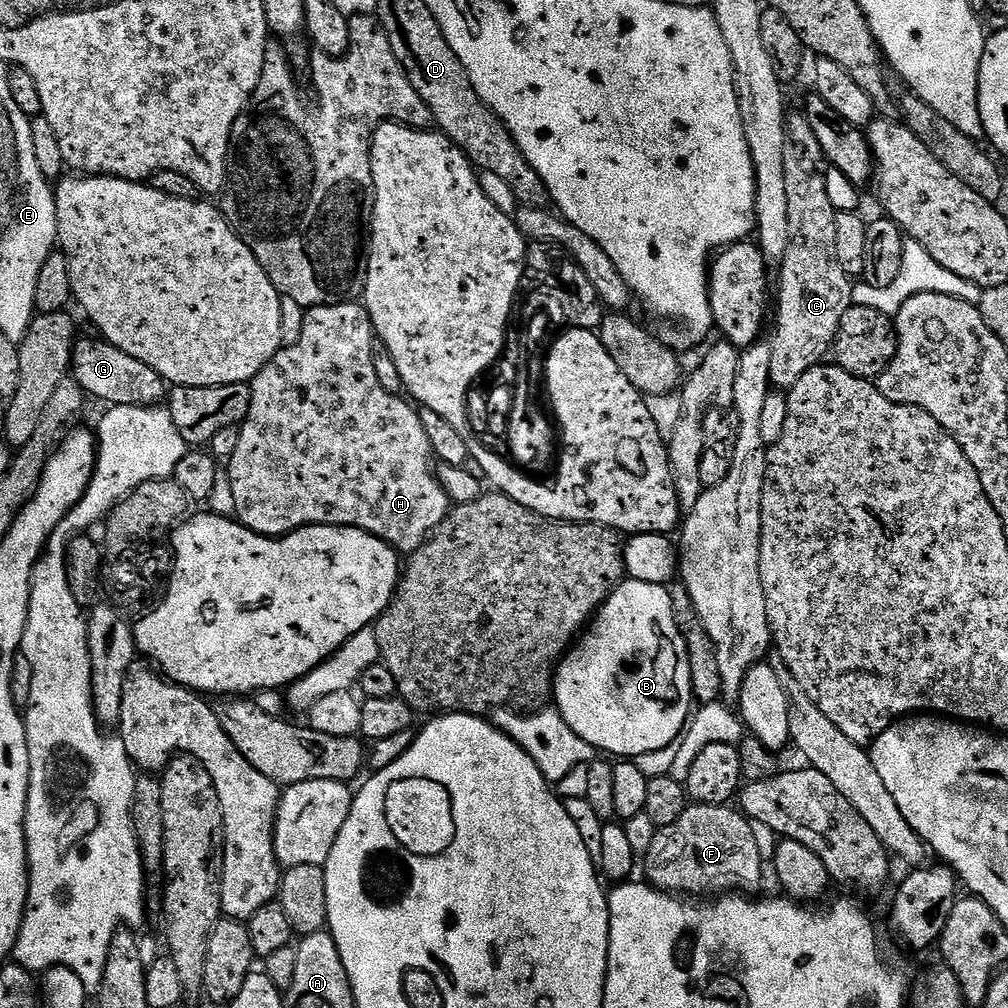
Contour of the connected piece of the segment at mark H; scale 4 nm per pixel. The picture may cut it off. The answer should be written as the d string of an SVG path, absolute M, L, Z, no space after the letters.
M348 301L340 304L327 304L305 311L302 322L302 336L294 346L281 347L280 351L266 362L266 366L250 381L252 397L250 410L244 423L239 425L240 437L238 450L234 450L232 459L227 461L228 488L232 491L232 504L236 507L235 519L245 528L254 530L263 536L287 536L299 528L308 528L312 524L333 524L343 528L360 528L380 540L385 540L397 553L411 554L418 551L436 531L436 527L450 511L450 501L446 490L434 471L434 457L430 450L430 441L426 438L426 430L422 430L419 411L403 395L388 393L378 382L377 371L374 370L372 347L374 345L374 329L368 309L363 303Z

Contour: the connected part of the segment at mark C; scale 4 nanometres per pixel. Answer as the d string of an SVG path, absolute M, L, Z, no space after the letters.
M796 110L796 113L789 115L786 119L786 142L784 143L784 153L782 154L782 163L786 165L786 210L788 211L788 221L790 222L790 234L788 235L788 249L784 255L784 261L778 265L780 272L780 305L775 305L774 316L776 312L776 333L770 336L772 345L772 357L770 358L770 378L772 379L772 387L776 390L791 390L793 386L800 381L802 374L806 374L806 370L817 367L825 359L824 356L829 355L830 349L833 347L836 339L836 332L840 329L842 322L842 314L846 314L846 310L853 307L852 303L852 286L853 281L847 272L842 270L842 266L836 257L834 250L834 218L837 210L830 202L830 194L826 194L826 178L828 177L828 168L822 154L822 146L818 146L818 138L814 138L814 130L810 130L810 122L803 111Z

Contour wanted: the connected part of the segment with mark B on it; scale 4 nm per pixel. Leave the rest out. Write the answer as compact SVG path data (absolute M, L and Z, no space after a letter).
M625 578L620 581L616 589L608 595L608 600L605 602L604 607L596 613L590 627L579 637L578 643L569 648L565 652L563 660L557 664L554 673L554 708L559 712L561 718L565 720L566 725L570 726L571 730L574 730L578 738L584 739L589 746L599 750L601 753L609 752L609 754L604 753L609 757L640 758L636 756L648 756L651 752L662 751L663 748L669 747L668 749L671 749L679 741L690 719L694 701L692 699L692 687L690 686L690 662L688 661L686 642L682 638L676 615L672 609L670 591L665 585L652 585L650 582L636 581L631 578Z

